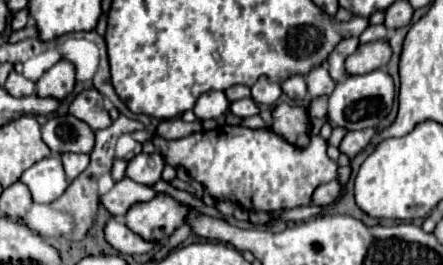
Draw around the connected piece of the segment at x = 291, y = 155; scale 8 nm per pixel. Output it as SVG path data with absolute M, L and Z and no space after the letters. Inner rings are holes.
M224 124L186 138L154 138L152 142L170 166L184 168L214 200L232 200L246 212L276 212L310 204L314 190L332 182L338 170L338 164L326 154L322 136L312 136L306 148L298 148L270 128L252 130Z

